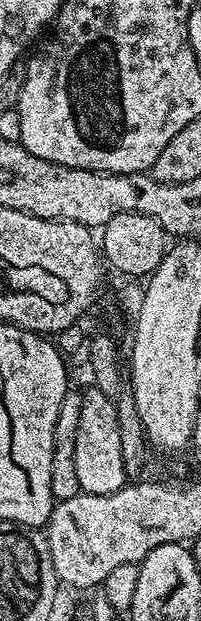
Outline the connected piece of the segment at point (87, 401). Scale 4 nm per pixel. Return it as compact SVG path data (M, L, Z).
M95 388L85 389L83 396L74 440L74 468L78 471L78 484L83 493L106 496L118 492L129 481L122 464L116 402Z

